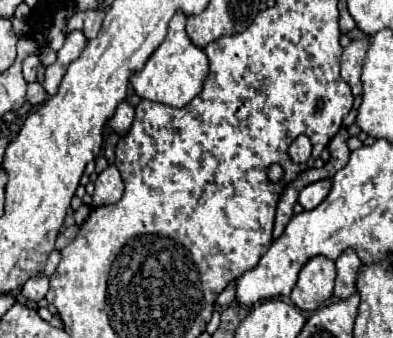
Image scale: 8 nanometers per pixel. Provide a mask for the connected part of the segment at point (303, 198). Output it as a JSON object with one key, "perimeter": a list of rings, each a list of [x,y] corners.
{"perimeter":[[[322,179],[322,181],[316,181],[316,183],[310,183],[308,187],[304,187],[302,191],[300,191],[300,197],[298,197],[298,203],[306,209],[306,211],[310,211],[310,209],[314,209],[314,207],[318,207],[324,199],[326,199],[326,195],[330,193],[330,179]]]}

